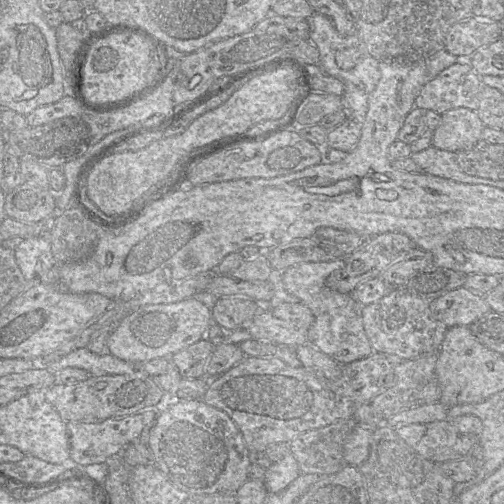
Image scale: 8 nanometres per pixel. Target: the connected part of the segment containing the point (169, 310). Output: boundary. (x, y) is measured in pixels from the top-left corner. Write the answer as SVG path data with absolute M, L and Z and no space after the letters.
M195 297L175 303L147 305L120 321L108 338L107 347L115 357L133 364L169 358L201 340L211 323L210 309Z

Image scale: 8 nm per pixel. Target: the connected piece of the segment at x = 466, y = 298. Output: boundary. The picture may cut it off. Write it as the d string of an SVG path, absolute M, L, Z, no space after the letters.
M459 287L430 301L432 316L442 321L447 328L454 326L469 326L471 323L491 311L483 295L474 293L465 287Z

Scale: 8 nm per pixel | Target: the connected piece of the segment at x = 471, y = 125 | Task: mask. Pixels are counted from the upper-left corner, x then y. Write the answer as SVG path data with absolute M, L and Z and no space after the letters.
M464 107L450 109L441 115L431 145L452 152L468 149L482 139L484 127L476 111Z

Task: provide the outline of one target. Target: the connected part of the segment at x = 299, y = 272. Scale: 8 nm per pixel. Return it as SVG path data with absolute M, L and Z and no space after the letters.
M344 259L325 262L304 262L281 271L281 279L286 291L308 307L314 317L308 331L308 344L314 346L340 364L349 364L364 359L373 353L371 343L365 333L360 312L360 304L352 294L331 290L325 284L327 277L345 266Z

